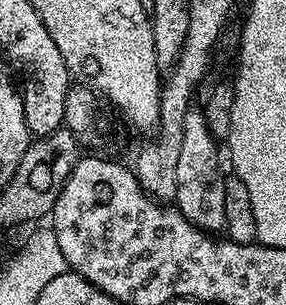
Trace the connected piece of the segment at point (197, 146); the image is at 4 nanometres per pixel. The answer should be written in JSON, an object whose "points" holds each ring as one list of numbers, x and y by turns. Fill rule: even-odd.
{"points":[[191,108,184,120,184,140,180,144,180,160,176,164,176,209,191,225,207,232,218,232,226,225,226,178,218,167,218,146,203,111]]}

